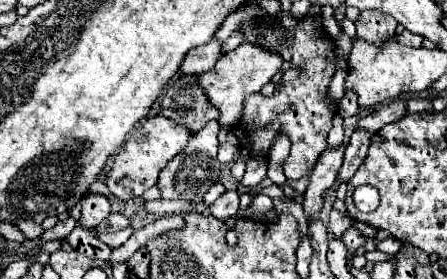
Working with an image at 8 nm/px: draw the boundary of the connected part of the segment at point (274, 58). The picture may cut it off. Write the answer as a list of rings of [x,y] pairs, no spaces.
[[[242,42],[236,50],[226,52],[222,60],[218,60],[218,64],[210,72],[200,74],[200,80],[198,80],[200,86],[208,94],[210,102],[220,110],[218,122],[228,128],[238,126],[238,120],[242,118],[242,104],[246,96],[260,92],[260,88],[272,80],[272,76],[282,68],[282,64],[284,64],[284,58],[280,52],[262,48],[258,44]]]

